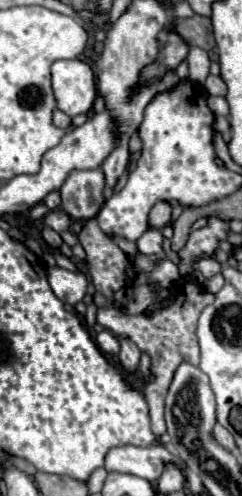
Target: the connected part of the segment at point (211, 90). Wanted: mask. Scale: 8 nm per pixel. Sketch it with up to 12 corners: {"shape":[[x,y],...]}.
{"shape":[[208,76],[204,86],[212,96],[224,96],[220,76]]}

